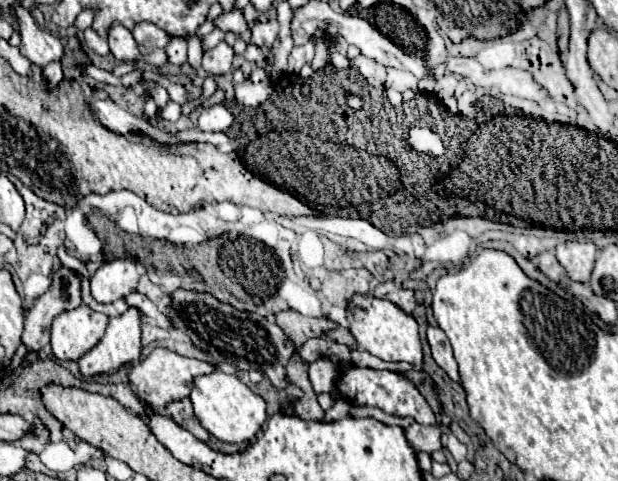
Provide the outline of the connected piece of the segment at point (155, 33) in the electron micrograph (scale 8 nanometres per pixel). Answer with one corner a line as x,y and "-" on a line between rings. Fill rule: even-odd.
139,22
133,28
133,38
139,46
143,62
153,66
163,66
167,62
167,54
165,54
165,46
169,42
167,32
163,32
151,22

